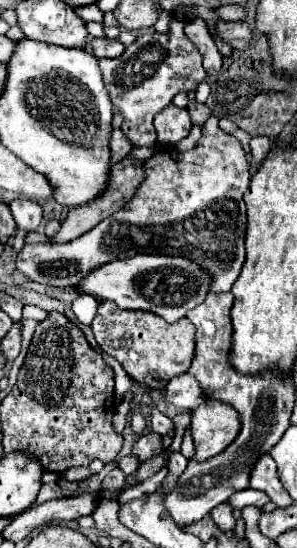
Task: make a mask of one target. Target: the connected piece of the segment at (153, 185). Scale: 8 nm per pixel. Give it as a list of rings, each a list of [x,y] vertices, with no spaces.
[[[210,116],[202,126],[202,136],[198,144],[190,152],[178,152],[174,148],[166,148],[166,152],[158,150],[148,160],[144,160],[142,170],[146,178],[136,188],[134,196],[126,202],[124,208],[104,218],[98,226],[68,244],[24,244],[22,252],[18,254],[16,268],[38,284],[76,286],[90,272],[90,268],[96,268],[100,264],[122,260],[134,254],[166,254],[182,256],[196,262],[198,266],[202,266],[202,270],[210,274],[212,292],[228,292],[236,282],[246,258],[246,204],[242,196],[248,190],[250,168],[242,144],[234,136],[222,132],[218,128],[218,118]]]

